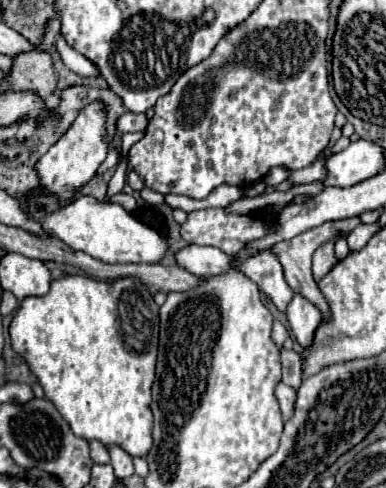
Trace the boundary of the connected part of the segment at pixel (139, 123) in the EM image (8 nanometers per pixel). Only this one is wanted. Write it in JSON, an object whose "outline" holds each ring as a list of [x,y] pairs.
{"outline":[[[127,112],[127,114],[119,116],[119,120],[117,120],[117,130],[121,130],[121,132],[141,132],[141,130],[145,130],[145,126],[147,126],[145,114]]]}

